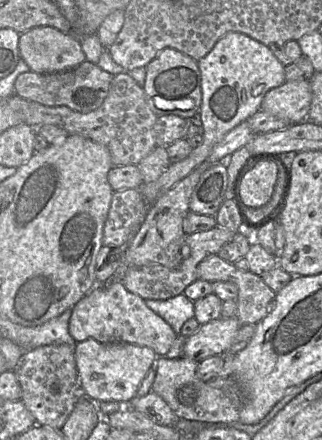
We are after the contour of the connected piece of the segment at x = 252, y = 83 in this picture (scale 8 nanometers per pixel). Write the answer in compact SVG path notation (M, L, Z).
M241 32L223 35L206 56L197 60L197 64L201 73L200 115L204 129L203 142L193 148L183 160L172 162L157 180L140 185L138 189L148 204L153 204L198 165L204 163L213 147L231 129L260 110L265 94L286 81L285 66L270 48Z

